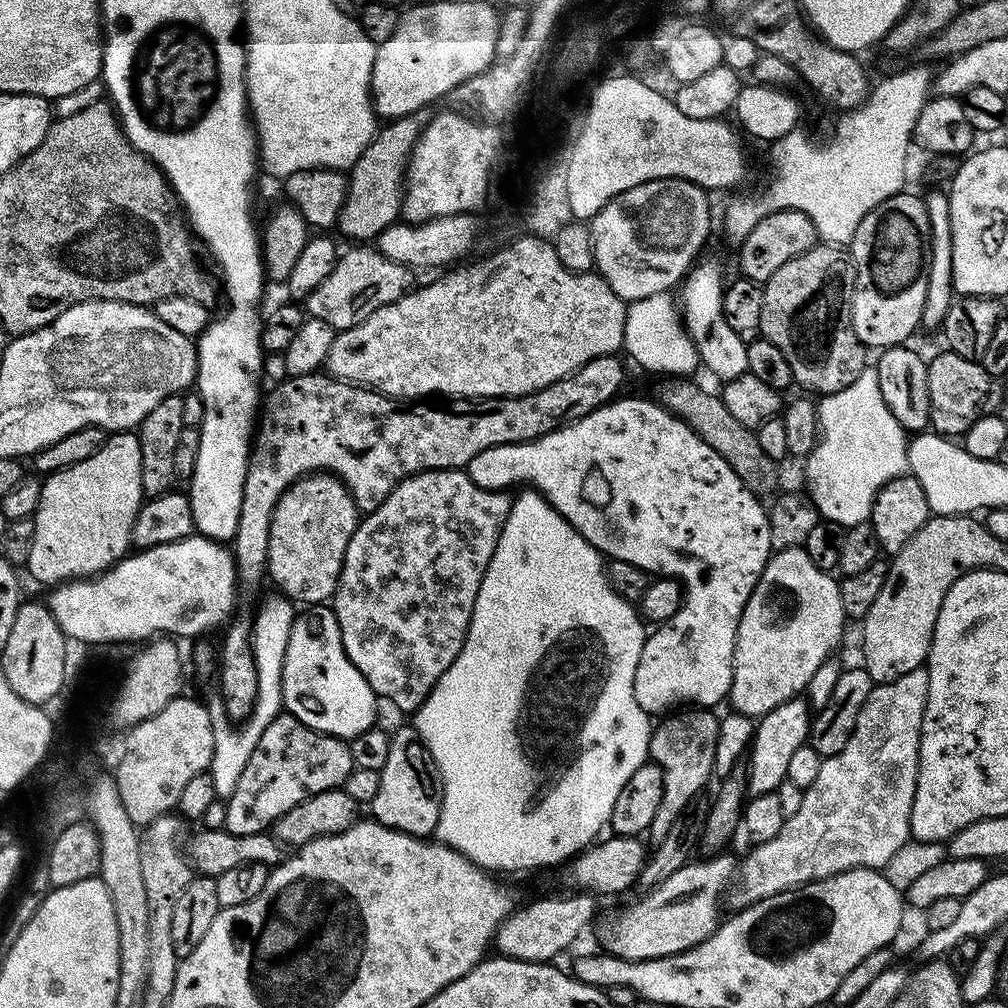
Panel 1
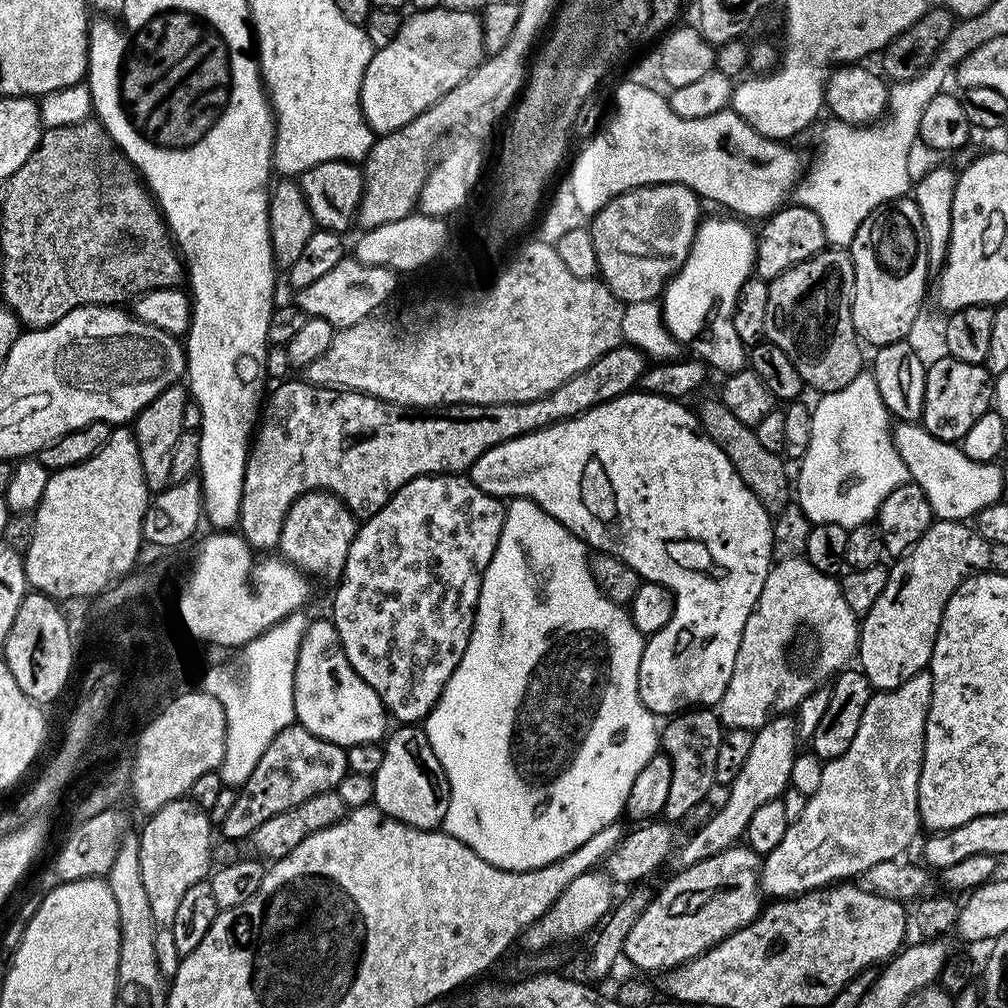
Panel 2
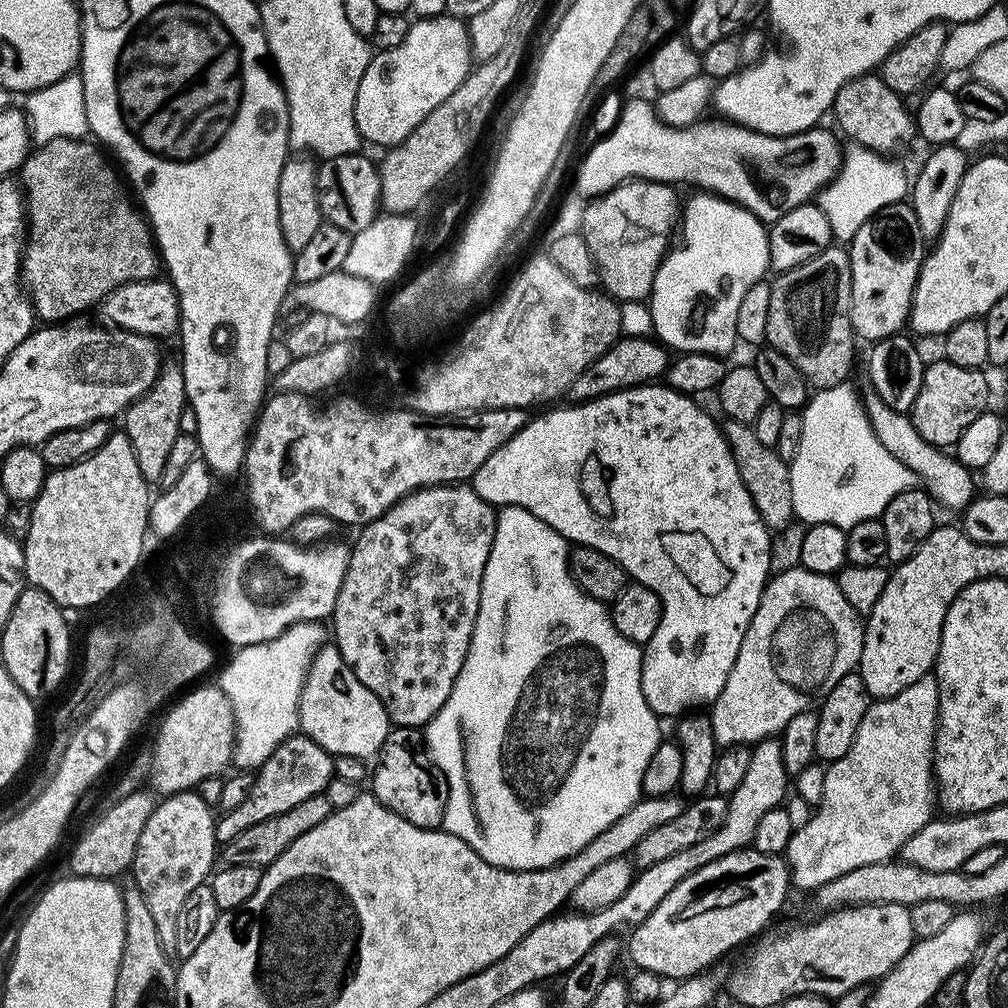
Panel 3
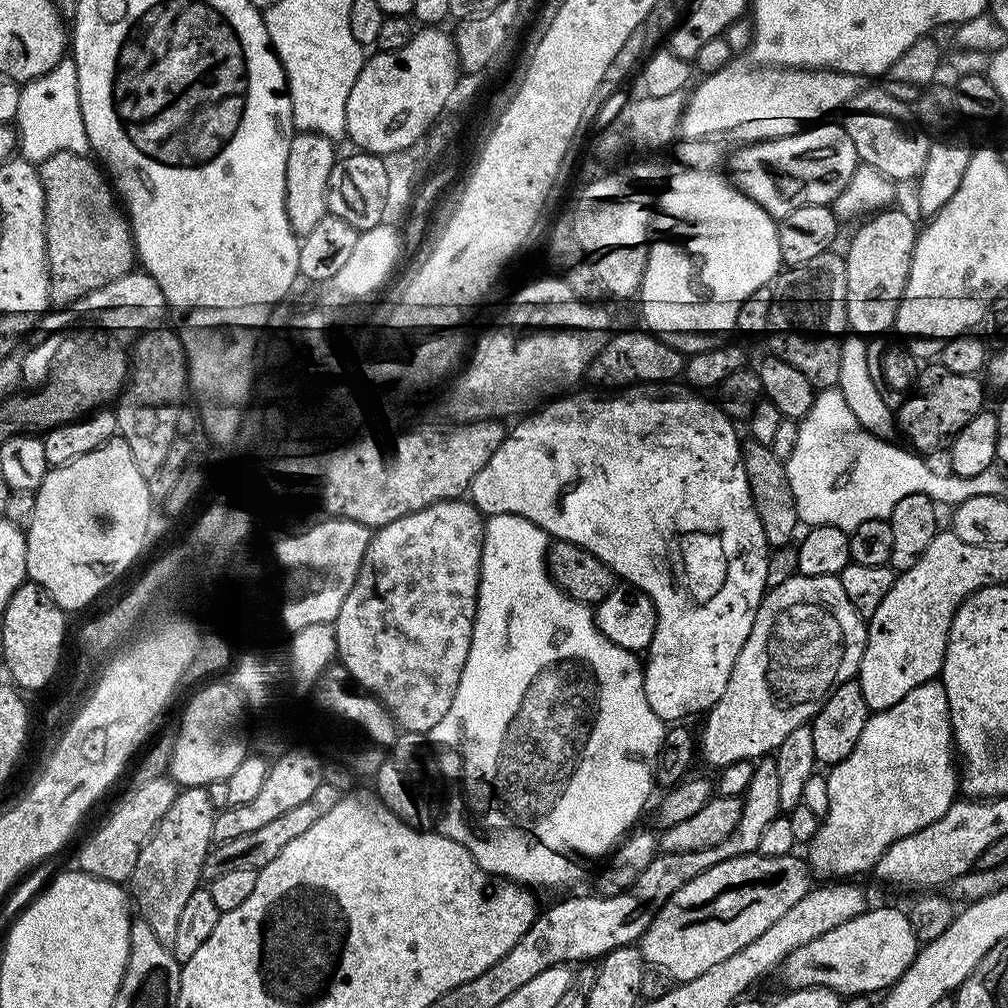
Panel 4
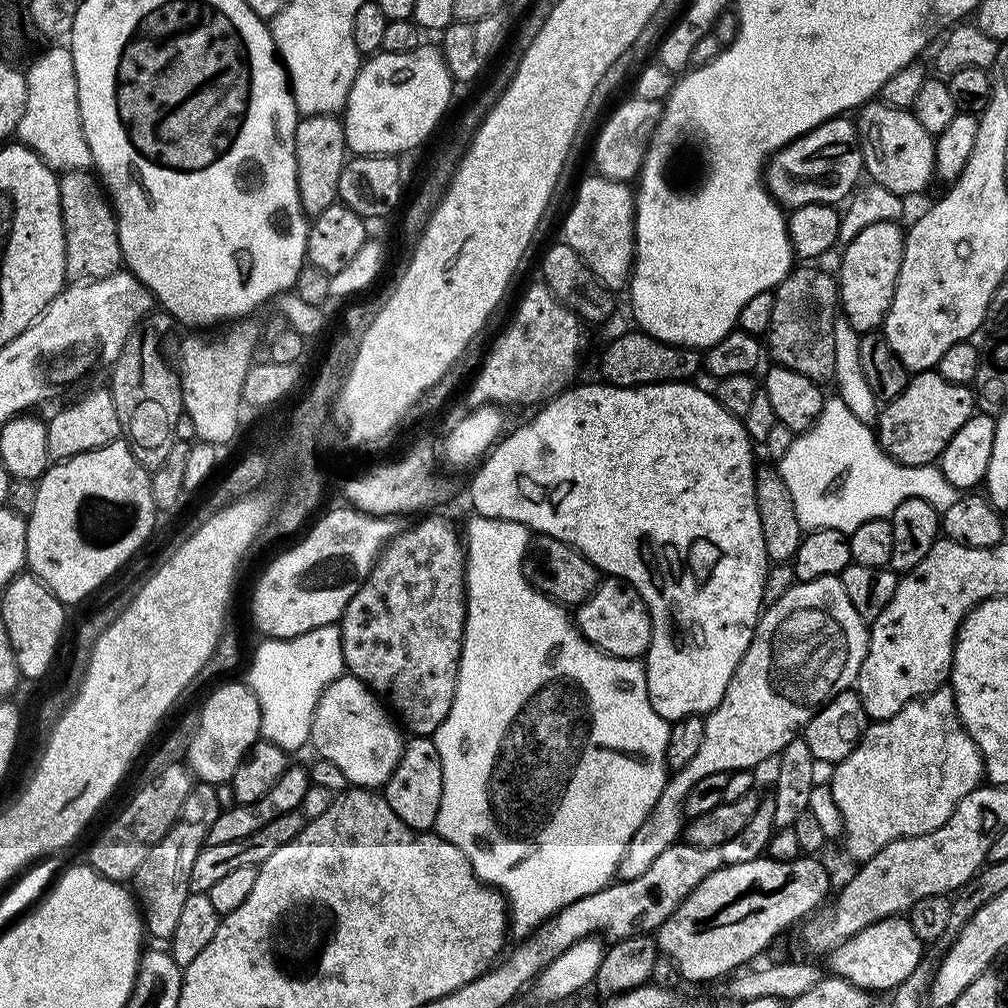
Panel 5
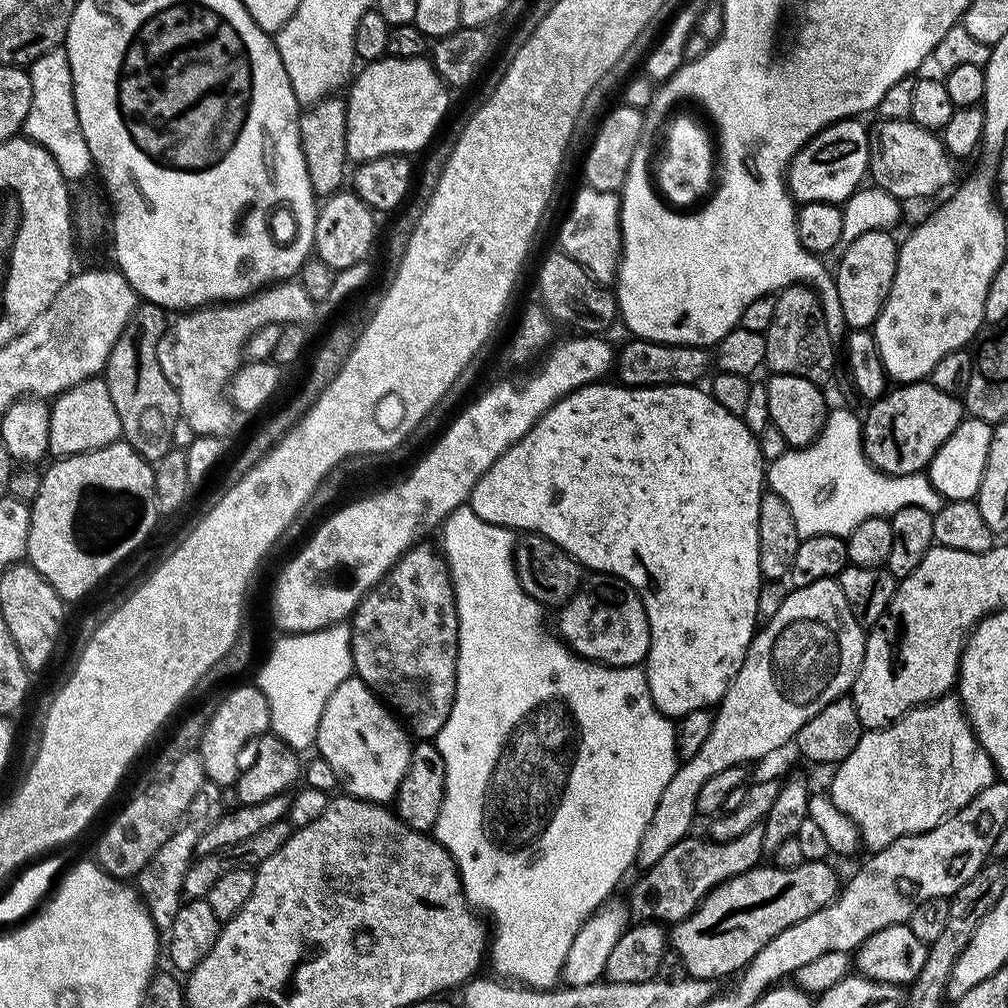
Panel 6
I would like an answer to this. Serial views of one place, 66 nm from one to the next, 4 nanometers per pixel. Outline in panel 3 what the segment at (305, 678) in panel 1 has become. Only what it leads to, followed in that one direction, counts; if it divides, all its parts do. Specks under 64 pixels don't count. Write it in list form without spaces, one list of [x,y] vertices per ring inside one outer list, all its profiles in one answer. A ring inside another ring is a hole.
[[[325,643],[316,652],[300,695],[299,731],[310,737],[333,757],[353,756],[367,761],[383,749],[390,731],[388,711],[382,702],[346,666],[335,643]],[[373,755],[373,756],[372,756]],[[372,756],[372,757],[371,757]]]

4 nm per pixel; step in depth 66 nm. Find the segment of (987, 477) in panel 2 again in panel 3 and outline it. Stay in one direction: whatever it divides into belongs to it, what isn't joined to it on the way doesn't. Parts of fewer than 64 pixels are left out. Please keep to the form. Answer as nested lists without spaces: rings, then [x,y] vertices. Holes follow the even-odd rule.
[[[871,390],[865,391],[862,403],[864,413],[868,415],[868,421],[878,442],[882,442],[882,446],[886,446],[886,450],[890,450],[890,454],[894,454],[894,458],[898,458],[898,462],[902,462],[902,466],[906,466],[915,473],[922,481],[923,487],[941,505],[944,503],[946,507],[957,508],[957,510],[968,507],[968,504],[974,499],[973,473],[965,468],[955,455],[936,448],[933,444],[928,444],[926,438],[922,438],[922,434],[918,434],[918,430],[914,430],[911,419],[905,413],[895,412],[890,406],[886,406],[886,402],[882,402],[878,393]]]

